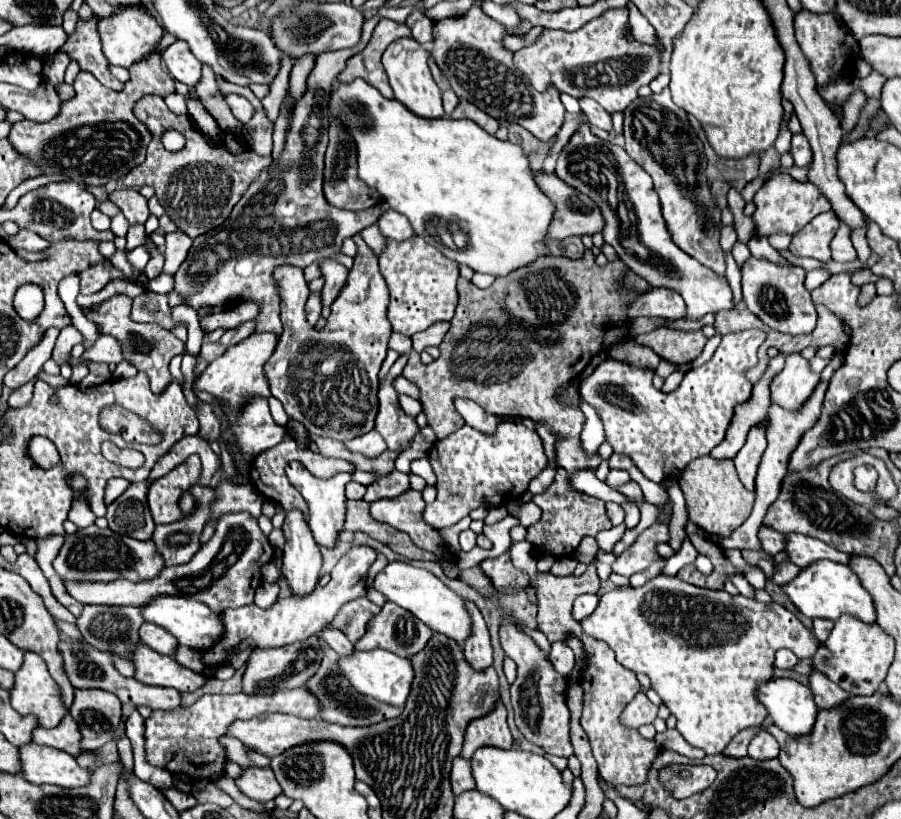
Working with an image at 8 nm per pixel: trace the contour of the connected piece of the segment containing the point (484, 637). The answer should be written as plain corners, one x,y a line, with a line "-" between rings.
465,600
465,606
469,610
469,616
473,618
473,630
467,638
467,642
463,644
465,658
475,670
485,670
487,666
493,664
493,658
491,658
493,652
491,652
491,644
489,644
489,630
485,626
485,620
483,620
479,608
471,600

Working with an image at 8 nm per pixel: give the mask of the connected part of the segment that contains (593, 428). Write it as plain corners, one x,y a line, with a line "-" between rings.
581,400
581,412
585,414
585,424
581,430
581,446
583,446
585,454
593,456
597,452
597,448
605,442
603,424
601,424
597,412
589,404
585,404
583,400

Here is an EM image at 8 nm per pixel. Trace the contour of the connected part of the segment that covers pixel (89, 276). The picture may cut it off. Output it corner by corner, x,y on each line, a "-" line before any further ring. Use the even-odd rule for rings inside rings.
95,266
95,268
87,268
85,272
79,274
81,278
81,294
95,294
99,292
107,282
115,280
115,278
125,278
117,268
101,268
101,266

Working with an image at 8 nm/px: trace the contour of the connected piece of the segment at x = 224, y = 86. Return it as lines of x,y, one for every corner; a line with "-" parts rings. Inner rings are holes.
215,76
215,80
219,84
219,90
224,94
239,94
239,96
245,96
251,102
255,111
253,117
245,124
245,130
251,132
251,134
245,134
245,140
247,140
247,144
253,152
263,154
263,156
271,156
273,122
267,118
261,101
255,97
247,86
231,86
231,82
225,82
225,78
217,78
217,76

